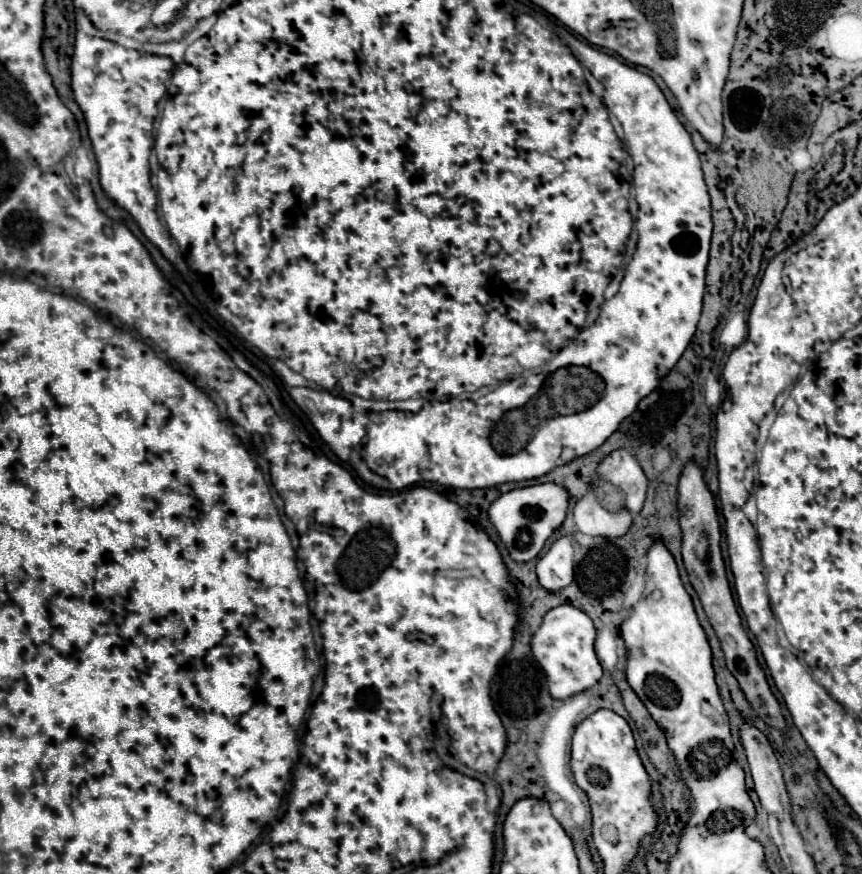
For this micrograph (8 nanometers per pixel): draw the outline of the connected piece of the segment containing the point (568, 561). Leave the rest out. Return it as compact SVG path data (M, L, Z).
M577 533L561 535L537 563L537 577L545 589L563 589L573 581L573 552Z

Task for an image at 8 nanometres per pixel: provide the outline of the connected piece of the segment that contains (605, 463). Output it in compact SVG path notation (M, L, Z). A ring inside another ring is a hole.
M625 449L609 453L597 465L597 479L621 487L627 495L627 509L631 509L631 513L641 511L647 493L647 481L641 465L631 453L627 453Z

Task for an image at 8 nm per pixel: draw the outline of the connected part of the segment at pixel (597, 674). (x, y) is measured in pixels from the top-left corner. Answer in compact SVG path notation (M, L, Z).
M559 605L545 613L543 623L531 637L531 653L546 677L551 696L567 699L575 693L587 691L601 679L601 665L594 648L596 629L587 613L573 605Z

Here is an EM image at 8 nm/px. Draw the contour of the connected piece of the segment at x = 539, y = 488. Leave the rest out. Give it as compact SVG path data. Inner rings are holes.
M541 483L533 487L513 489L499 499L495 499L487 511L489 521L493 523L497 537L507 547L507 553L513 561L525 563L539 555L545 541L553 535L553 531L563 523L567 511L569 493L555 483Z

